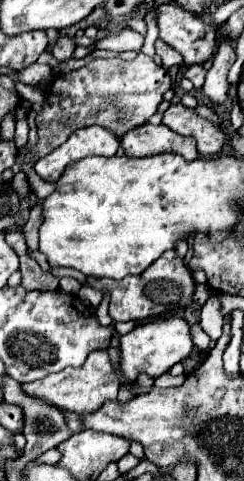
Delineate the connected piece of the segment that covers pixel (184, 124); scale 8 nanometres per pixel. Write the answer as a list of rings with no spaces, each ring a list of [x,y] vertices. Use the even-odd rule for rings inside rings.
[[[171,104],[163,116],[163,124],[181,136],[191,136],[197,140],[197,150],[203,158],[219,156],[223,150],[223,130],[183,104]]]

